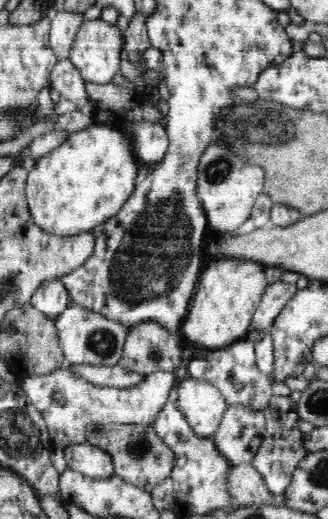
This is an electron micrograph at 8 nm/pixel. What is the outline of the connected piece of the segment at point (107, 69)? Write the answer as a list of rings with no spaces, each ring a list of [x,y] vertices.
[[[90,19],[79,27],[68,59],[80,70],[84,83],[107,85],[120,72],[121,48],[121,34],[115,26],[109,26],[103,20]]]

